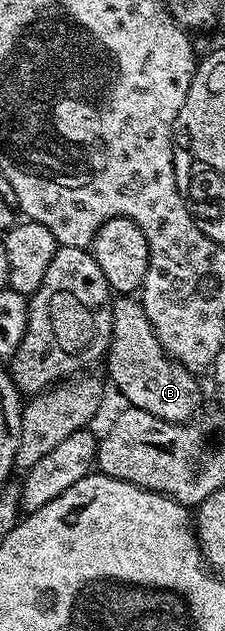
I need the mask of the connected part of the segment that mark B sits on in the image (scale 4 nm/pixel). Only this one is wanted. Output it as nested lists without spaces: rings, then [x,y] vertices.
[[[116,297],[112,300],[112,340],[108,343],[107,363],[112,383],[120,390],[127,406],[148,411],[171,423],[186,423],[197,418],[202,401],[200,379],[162,349],[139,298]]]

